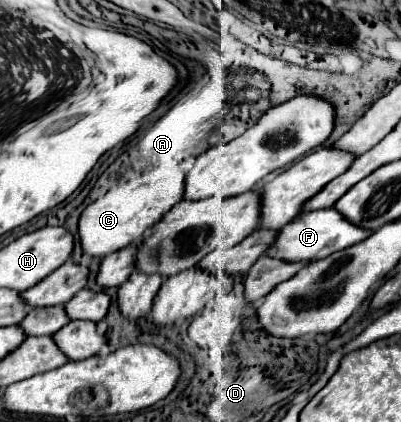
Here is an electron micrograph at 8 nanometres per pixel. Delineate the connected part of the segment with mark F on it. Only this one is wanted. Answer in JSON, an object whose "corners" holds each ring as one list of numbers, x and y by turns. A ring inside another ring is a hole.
{"corners":[[329,207,325,211,309,211,309,213,299,213,293,221,289,221,277,241,273,243,273,247,265,253,265,255,271,255,271,257,279,257,279,259,285,259,285,261,303,261,303,259,323,259,335,251,341,251,345,247,351,247,351,245,357,245,361,243,363,239,367,239,373,231,369,229,363,229,363,227,357,227,353,223,349,223,343,215,339,215,337,209]]}

